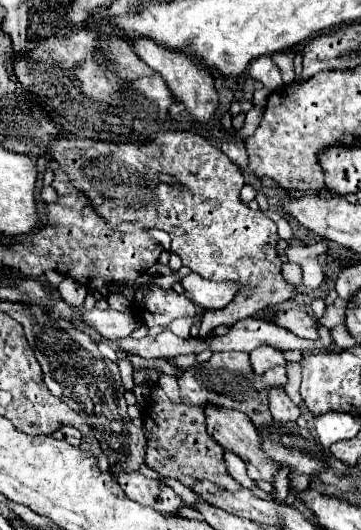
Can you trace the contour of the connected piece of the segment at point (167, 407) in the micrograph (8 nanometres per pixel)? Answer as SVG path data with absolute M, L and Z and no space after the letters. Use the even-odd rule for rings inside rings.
M157 385L151 387L151 401L145 407L145 437L147 437L147 455L145 463L157 471L163 477L179 479L183 485L195 485L199 477L213 481L215 485L223 489L241 489L237 481L233 481L225 469L223 463L223 447L217 445L215 439L211 439L205 431L205 413L201 407L191 405L177 405L173 403L163 389L157 389ZM159 447L167 449L171 453L171 461L165 461L159 457Z

